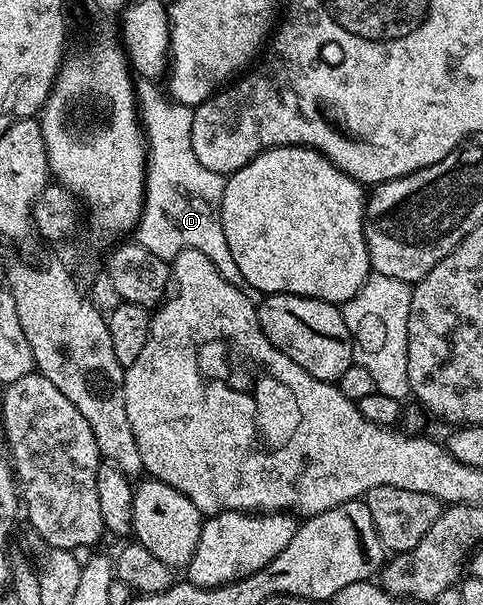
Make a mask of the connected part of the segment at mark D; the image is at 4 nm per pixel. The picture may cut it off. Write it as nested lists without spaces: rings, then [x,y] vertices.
[[[150,80],[146,85],[142,85],[142,97],[146,97],[146,116],[141,120],[144,136],[146,139],[146,192],[147,196],[142,198],[142,214],[138,217],[136,226],[136,244],[144,247],[148,251],[152,251],[152,255],[156,255],[160,259],[173,262],[174,256],[180,251],[191,249],[192,251],[201,251],[203,255],[208,255],[208,259],[212,259],[212,263],[216,263],[216,271],[220,271],[220,275],[224,275],[224,279],[228,279],[228,283],[232,283],[232,287],[242,289],[244,296],[255,303],[262,300],[264,294],[256,287],[246,284],[244,275],[240,275],[240,267],[236,267],[236,259],[232,259],[232,251],[228,251],[228,239],[224,239],[224,227],[222,226],[222,200],[224,199],[224,187],[226,186],[226,177],[216,171],[208,171],[208,167],[204,167],[204,163],[200,163],[200,159],[196,159],[196,151],[192,151],[192,119],[194,118],[194,109],[189,105],[181,105],[178,101],[164,95],[157,89],[157,84]]]

